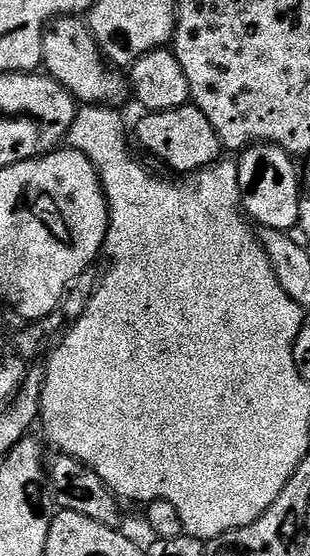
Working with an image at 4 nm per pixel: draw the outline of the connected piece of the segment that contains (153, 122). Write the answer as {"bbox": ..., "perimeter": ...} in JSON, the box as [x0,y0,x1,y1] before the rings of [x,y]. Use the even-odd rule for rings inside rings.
{"bbox":[138,103,224,175],"perimeter":[[[192,103],[182,105],[179,109],[147,112],[146,117],[138,121],[138,141],[154,157],[159,157],[166,165],[179,169],[179,174],[190,175],[195,171],[213,164],[223,156],[224,146],[208,121],[208,115]]]}

